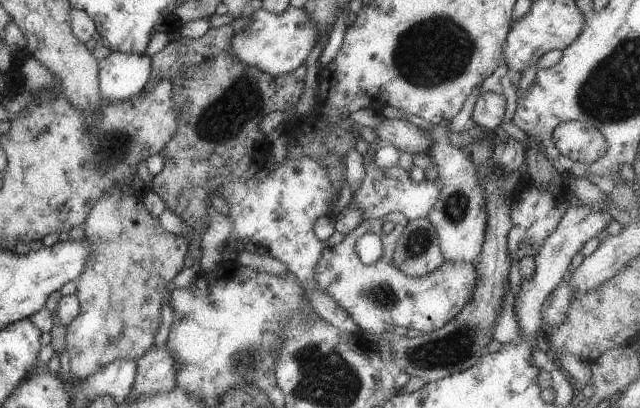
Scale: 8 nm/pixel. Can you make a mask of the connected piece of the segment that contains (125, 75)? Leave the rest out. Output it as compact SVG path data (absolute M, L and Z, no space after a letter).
M111 52L99 60L102 98L126 101L145 89L151 74L151 57L144 54Z

